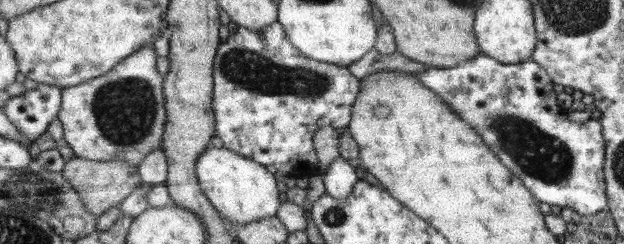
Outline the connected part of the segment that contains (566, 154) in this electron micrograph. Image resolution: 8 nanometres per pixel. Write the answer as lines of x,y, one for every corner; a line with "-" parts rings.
480,54
478,58
467,60
454,68
446,69
425,66
426,71
410,74
420,82
426,82
426,86
430,87
432,90
436,90
441,98
449,104
448,106
454,110
454,114
458,114
464,122
474,126
474,128
478,130
478,134
485,140
486,144
490,145
494,152
498,154
501,161
505,163
516,176
520,177
520,180
526,185
526,188
528,188
539,201
546,202
550,205
558,205
561,208
572,208
572,210
584,216
601,213
607,210
608,199
606,196
606,180
603,173
606,143
602,134
600,121
590,119
585,124
580,124
580,126
578,126
576,122
570,122
570,120
566,118
566,114
560,112
560,106
558,106
558,102
556,102
556,92
552,90
552,79
549,77
549,73
545,70
545,67
540,63
534,62
531,58
524,62
519,62
518,64
501,63
495,58
490,58
489,55

